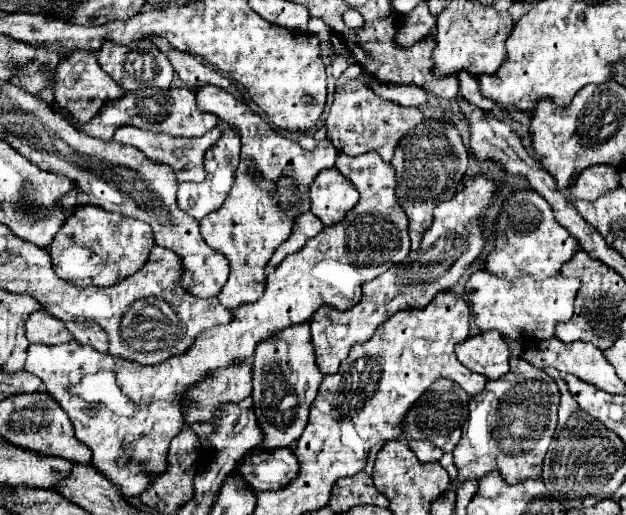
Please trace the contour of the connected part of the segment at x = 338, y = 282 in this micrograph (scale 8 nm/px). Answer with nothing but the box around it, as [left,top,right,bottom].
[24,151,410,499]

